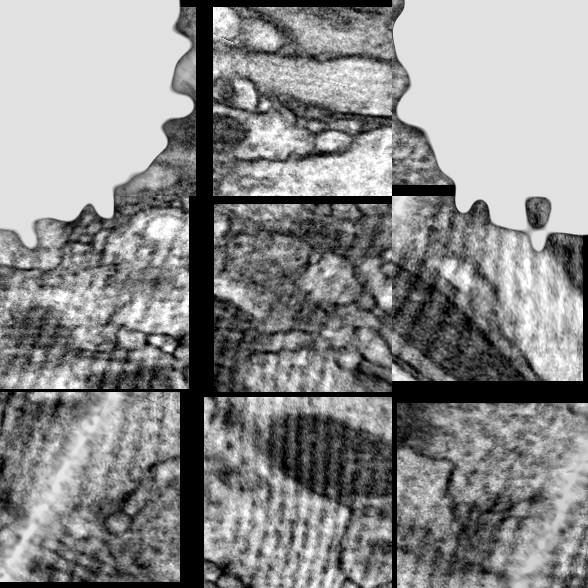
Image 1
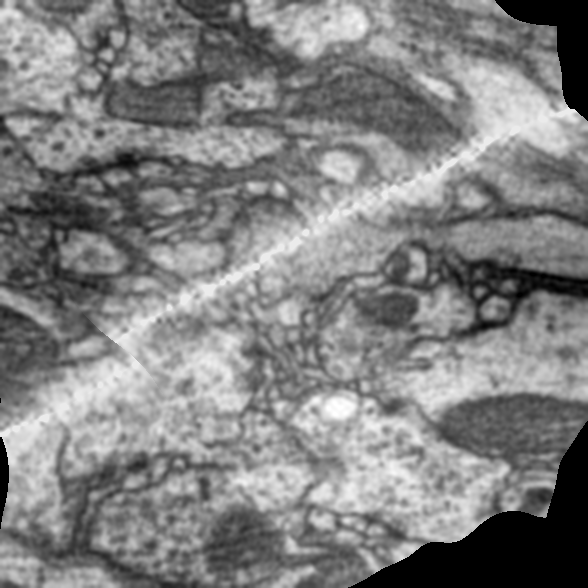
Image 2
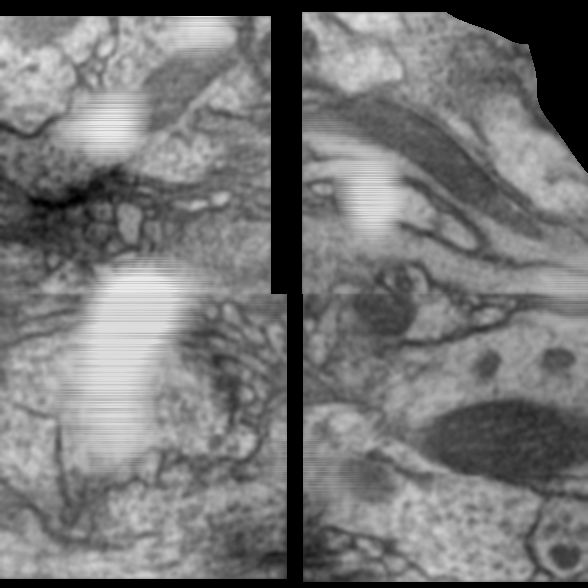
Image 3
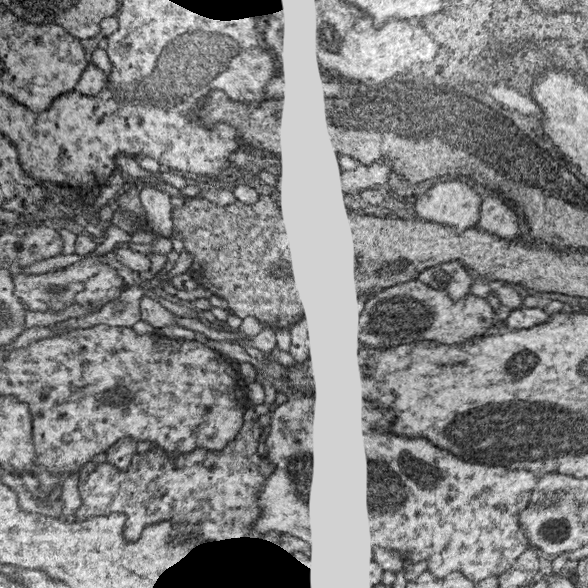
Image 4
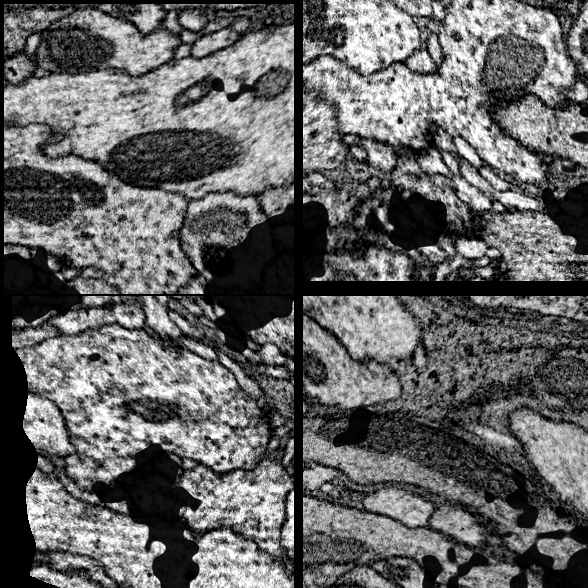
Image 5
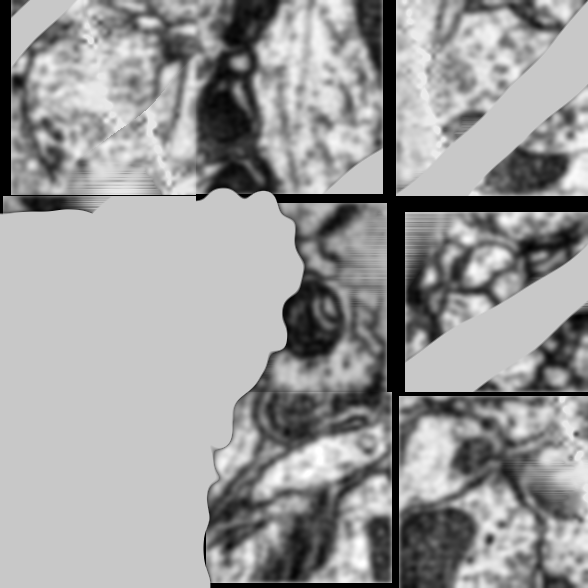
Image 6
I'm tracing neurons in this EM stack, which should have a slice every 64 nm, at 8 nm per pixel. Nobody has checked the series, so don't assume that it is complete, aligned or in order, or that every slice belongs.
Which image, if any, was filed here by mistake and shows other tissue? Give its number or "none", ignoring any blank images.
6

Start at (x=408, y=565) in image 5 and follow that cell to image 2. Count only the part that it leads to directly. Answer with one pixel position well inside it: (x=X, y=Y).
(x=410, y=266)

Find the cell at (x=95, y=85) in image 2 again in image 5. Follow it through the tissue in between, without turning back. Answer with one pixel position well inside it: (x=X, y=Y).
(x=422, y=62)

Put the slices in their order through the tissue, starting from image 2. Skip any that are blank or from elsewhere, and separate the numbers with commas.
2, 1, 3, 4, 5

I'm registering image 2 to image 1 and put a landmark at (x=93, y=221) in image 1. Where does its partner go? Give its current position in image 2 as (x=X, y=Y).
(x=272, y=387)

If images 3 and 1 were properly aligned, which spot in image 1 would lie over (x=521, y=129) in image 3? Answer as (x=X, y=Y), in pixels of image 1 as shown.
(x=551, y=292)

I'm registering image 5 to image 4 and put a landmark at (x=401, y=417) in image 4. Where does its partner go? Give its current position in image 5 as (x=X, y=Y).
(x=80, y=138)

